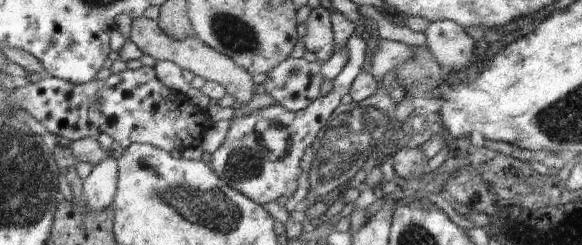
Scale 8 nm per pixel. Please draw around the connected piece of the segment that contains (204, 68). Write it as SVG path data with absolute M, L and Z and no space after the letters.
M144 16L133 20L132 32L129 40L144 54L150 55L156 61L170 61L182 69L188 69L195 75L202 77L205 81L215 81L224 86L226 94L234 96L238 104L248 104L252 100L254 93L253 76L236 66L236 64L220 52L209 48L198 38L184 38L184 40L174 40L168 34L164 34L158 26L157 20L151 20Z

